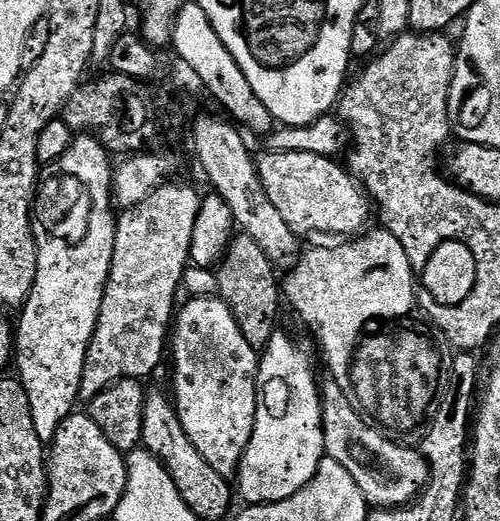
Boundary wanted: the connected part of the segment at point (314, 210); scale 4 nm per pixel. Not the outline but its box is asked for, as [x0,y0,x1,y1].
[256,150,370,236]

